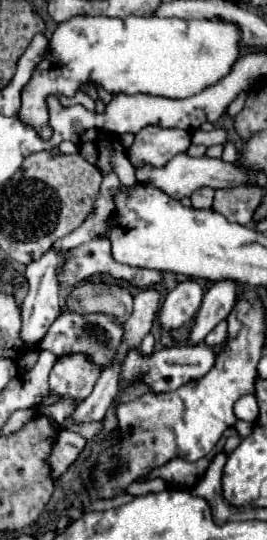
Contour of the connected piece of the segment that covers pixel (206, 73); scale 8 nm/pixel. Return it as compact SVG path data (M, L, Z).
M73 17L57 27L51 37L45 59L37 65L35 77L23 87L21 93L21 119L29 125L43 127L41 105L45 105L47 95L67 95L73 97L87 81L99 83L109 93L147 93L169 99L191 97L205 87L215 85L233 69L239 59L241 27L233 21L219 19L161 19L161 17Z

